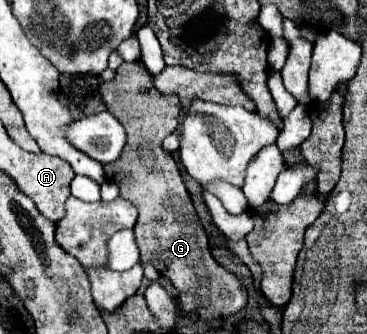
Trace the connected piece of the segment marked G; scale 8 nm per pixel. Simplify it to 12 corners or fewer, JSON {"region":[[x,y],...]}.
{"region":[[143,62],[99,86],[127,132],[105,176],[133,202],[141,262],[201,318],[243,310],[247,292],[213,260],[161,140],[177,94]]}

